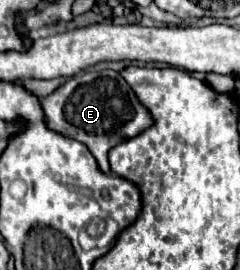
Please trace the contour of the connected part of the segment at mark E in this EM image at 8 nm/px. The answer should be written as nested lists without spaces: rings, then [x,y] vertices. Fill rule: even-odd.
[[[115,70],[79,72],[77,76],[65,80],[55,92],[41,98],[41,104],[47,128],[59,132],[61,136],[83,142],[95,156],[101,172],[109,172],[107,152],[113,146],[129,140],[131,136],[139,136],[139,132],[145,132],[153,124],[151,112],[147,112],[133,88]]]

